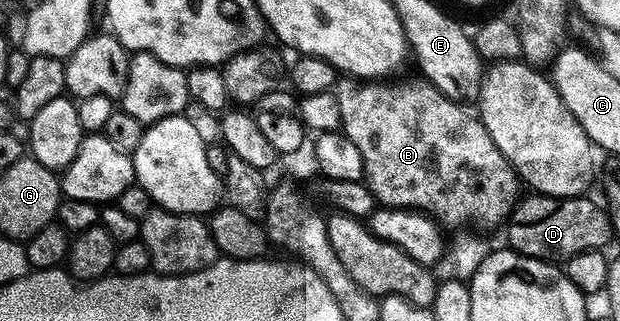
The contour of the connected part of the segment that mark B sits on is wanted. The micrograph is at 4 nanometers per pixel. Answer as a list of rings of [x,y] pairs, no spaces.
[[[340,78],[334,89],[342,109],[341,129],[362,154],[364,180],[377,205],[419,210],[444,226],[468,226],[471,220],[501,223],[518,199],[518,177],[502,150],[494,146],[494,138],[490,138],[479,115],[471,116],[463,103],[443,96],[433,84],[419,82],[394,88],[388,83]]]

